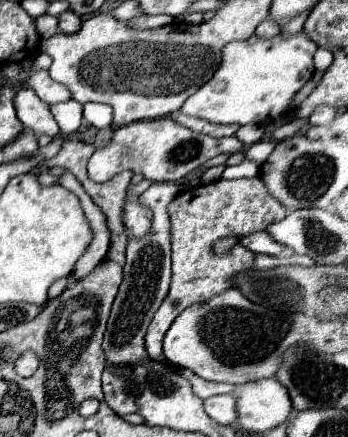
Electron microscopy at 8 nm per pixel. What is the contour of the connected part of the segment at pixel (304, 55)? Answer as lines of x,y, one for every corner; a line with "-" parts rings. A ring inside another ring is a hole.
303,32
291,38
269,38
261,40
251,36
243,42
227,44
223,50
223,62
213,78
203,84
179,112
197,116
213,124
267,124
281,118
293,94
313,76
313,54
317,46

